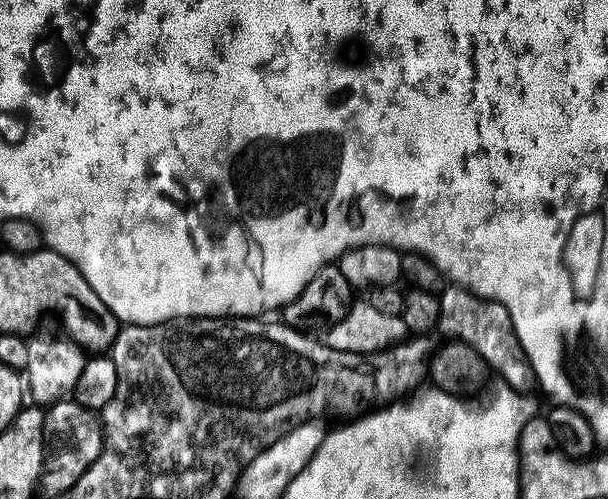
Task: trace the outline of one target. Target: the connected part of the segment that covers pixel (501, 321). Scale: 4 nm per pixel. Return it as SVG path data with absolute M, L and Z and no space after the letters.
M447 288L441 291L440 301L442 311L438 313L437 329L446 326L446 330L450 330L447 339L467 342L473 346L478 355L485 360L487 367L493 373L495 370L502 377L501 381L511 390L529 391L526 389L532 386L534 373L514 331L508 308L504 308L504 304L493 302L491 298L480 298L476 294L471 294L465 288Z

